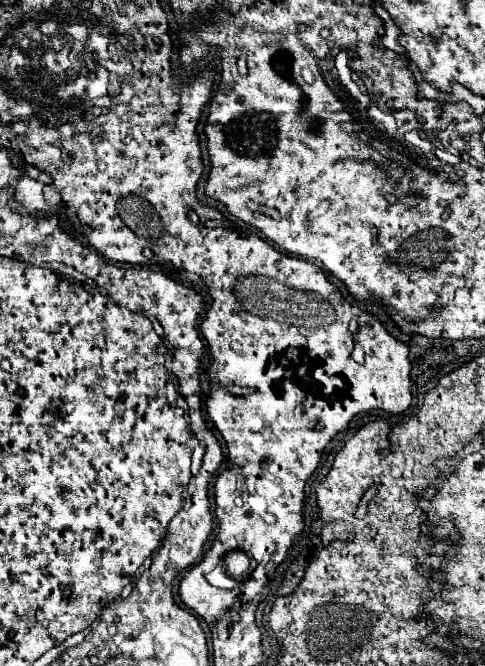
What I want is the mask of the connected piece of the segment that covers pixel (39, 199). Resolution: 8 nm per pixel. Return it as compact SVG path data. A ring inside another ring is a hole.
M24 174L12 188L12 200L24 206L28 212L40 212L45 206L42 188L44 184L40 180Z

